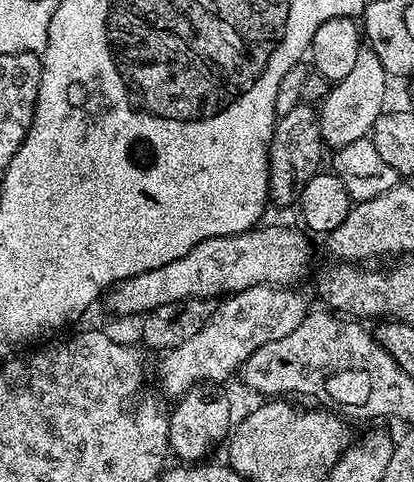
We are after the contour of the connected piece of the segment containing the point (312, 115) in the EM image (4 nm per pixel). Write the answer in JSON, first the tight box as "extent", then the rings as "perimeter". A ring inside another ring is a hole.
{"extent":[268,104,326,206],"perimeter":[[[311,104],[294,107],[294,111],[286,111],[286,115],[278,118],[272,142],[268,148],[270,162],[270,197],[273,202],[280,205],[295,206],[304,188],[321,172],[326,161],[326,146],[323,141],[322,131],[319,127],[320,114]]]}

